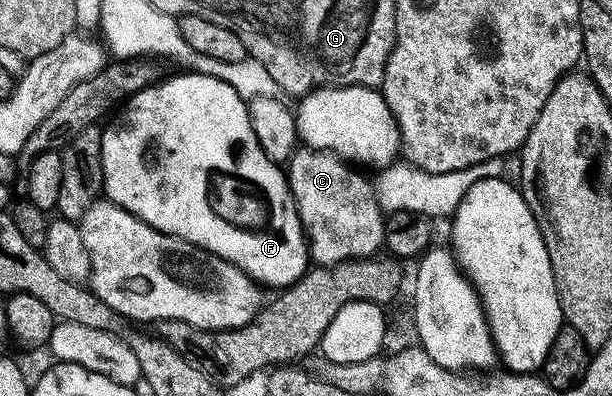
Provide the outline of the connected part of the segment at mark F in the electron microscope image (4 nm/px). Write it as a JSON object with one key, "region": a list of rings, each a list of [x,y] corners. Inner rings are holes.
{"region":[[[181,71],[178,77],[169,77],[158,80],[156,83],[139,90],[124,102],[121,114],[114,125],[105,125],[101,138],[103,139],[103,179],[105,180],[104,196],[123,207],[128,213],[134,213],[141,221],[146,221],[160,233],[172,237],[181,237],[192,245],[197,245],[216,257],[227,259],[235,267],[239,267],[248,277],[252,277],[258,285],[281,285],[288,287],[297,284],[300,277],[304,277],[311,265],[309,256],[309,242],[307,230],[301,219],[299,202],[294,194],[293,186],[286,170],[278,162],[271,160],[264,153],[259,139],[252,130],[252,121],[249,118],[249,106],[246,98],[240,97],[231,87],[231,83],[223,83],[223,79],[215,79],[211,75],[203,75],[190,71]]]}

